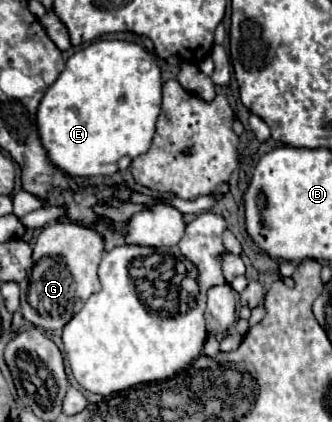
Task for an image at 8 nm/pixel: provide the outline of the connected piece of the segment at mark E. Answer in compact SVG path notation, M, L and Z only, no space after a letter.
M99 40L77 50L67 60L59 78L47 88L37 108L37 132L57 170L69 176L111 176L149 150L159 112L161 70L151 54L135 42Z

